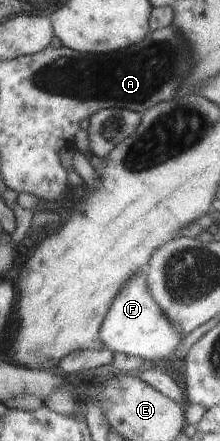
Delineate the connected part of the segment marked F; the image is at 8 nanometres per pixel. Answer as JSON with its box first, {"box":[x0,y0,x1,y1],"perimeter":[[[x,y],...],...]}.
{"box":[97,270,184,361],"perimeter":[[[145,270],[136,272],[123,283],[123,286],[120,286],[119,292],[116,292],[108,305],[97,333],[104,348],[152,361],[168,359],[170,351],[184,336],[184,333],[176,330],[164,317],[163,311],[151,298],[145,280]]]}

